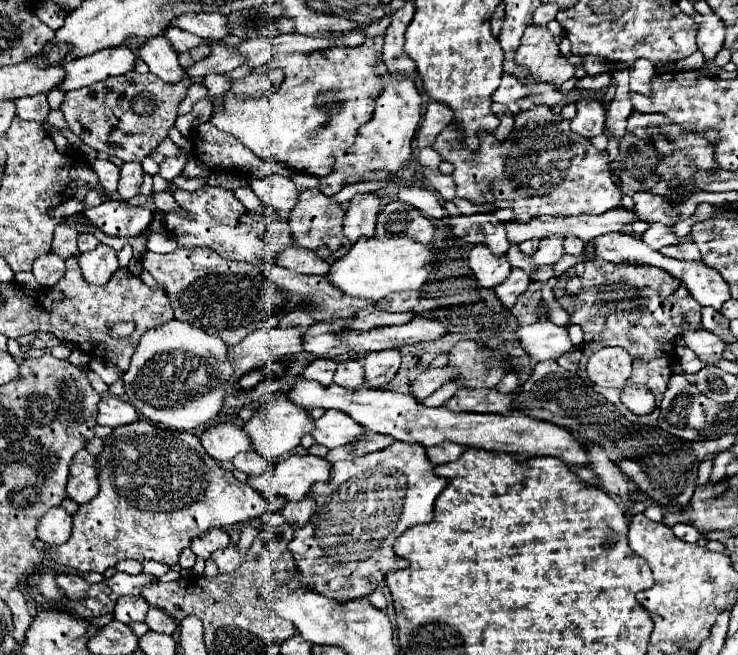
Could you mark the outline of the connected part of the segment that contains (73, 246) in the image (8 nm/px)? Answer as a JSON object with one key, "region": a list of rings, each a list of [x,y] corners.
{"region":[[[59,224],[55,228],[55,236],[53,236],[53,246],[51,250],[55,254],[59,254],[61,258],[67,258],[69,254],[79,254],[79,248],[77,248],[77,230],[71,228],[69,224]]]}

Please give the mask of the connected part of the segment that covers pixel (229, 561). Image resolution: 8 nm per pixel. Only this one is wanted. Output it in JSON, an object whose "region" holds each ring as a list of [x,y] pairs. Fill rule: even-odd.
{"region":[[[227,546],[211,554],[213,562],[219,566],[219,572],[233,572],[245,562],[245,550],[239,550],[239,546]]]}

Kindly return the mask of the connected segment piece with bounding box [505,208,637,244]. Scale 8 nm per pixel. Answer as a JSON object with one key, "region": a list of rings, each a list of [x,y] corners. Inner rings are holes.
{"region":[[[613,208],[609,212],[603,212],[599,216],[565,216],[565,218],[555,218],[555,216],[543,216],[543,218],[533,218],[527,224],[517,224],[517,222],[507,222],[507,238],[509,242],[521,244],[523,240],[531,238],[545,238],[545,236],[577,236],[583,242],[595,240],[601,234],[617,232],[617,224],[627,224],[637,220],[637,216],[625,208]]]}

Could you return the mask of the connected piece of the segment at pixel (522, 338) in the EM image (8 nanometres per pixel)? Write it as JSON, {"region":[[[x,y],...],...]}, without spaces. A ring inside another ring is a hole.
{"region":[[[539,320],[531,326],[519,326],[517,338],[527,354],[535,360],[557,360],[571,350],[567,328],[557,326],[549,320]]]}

